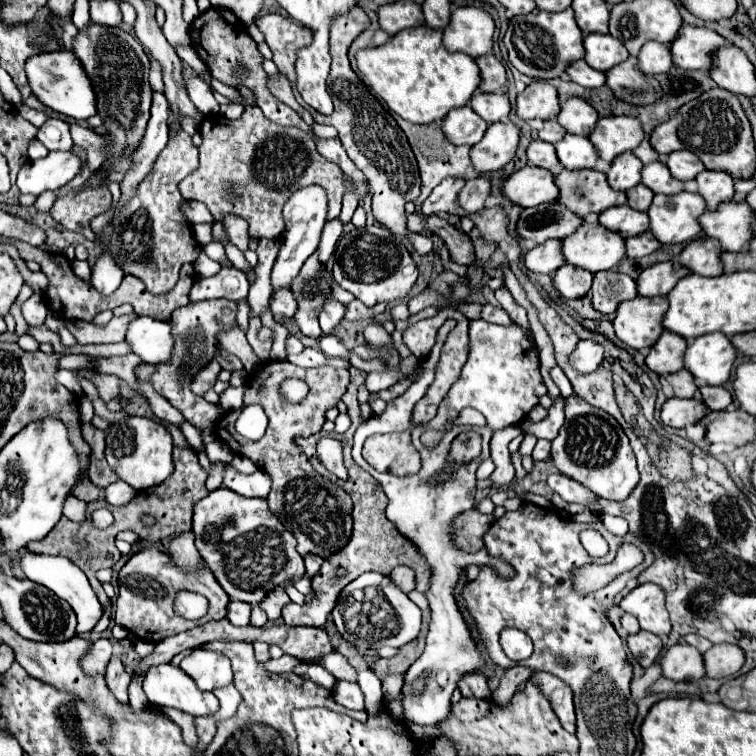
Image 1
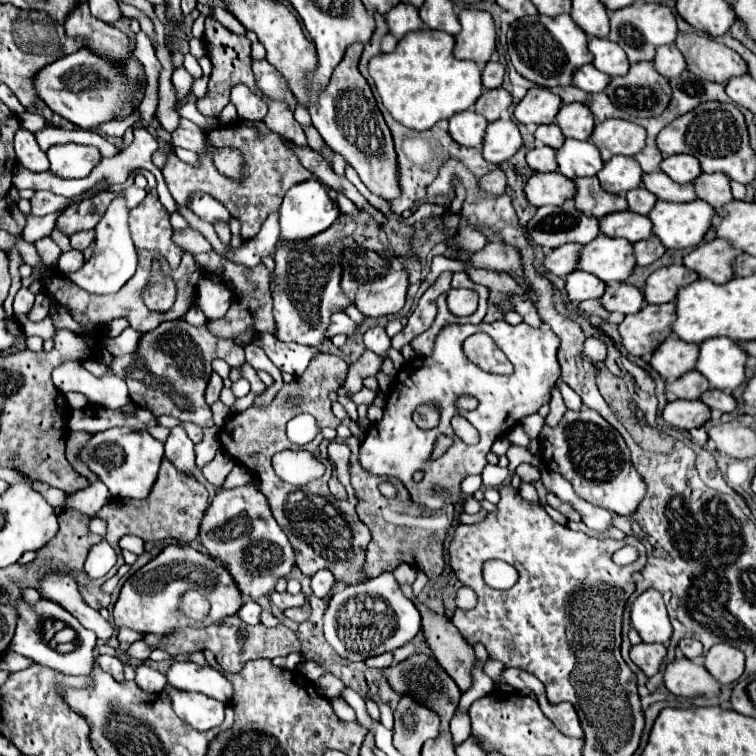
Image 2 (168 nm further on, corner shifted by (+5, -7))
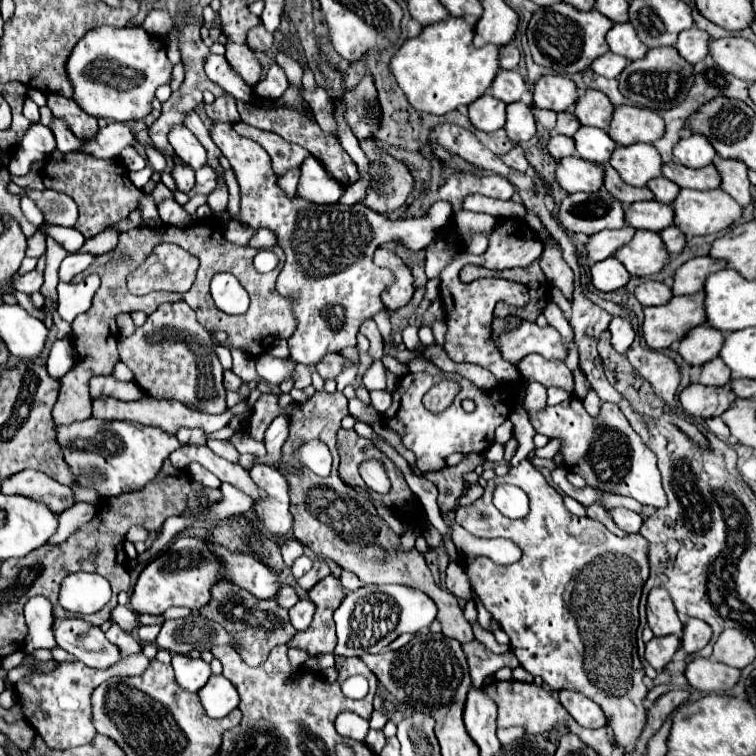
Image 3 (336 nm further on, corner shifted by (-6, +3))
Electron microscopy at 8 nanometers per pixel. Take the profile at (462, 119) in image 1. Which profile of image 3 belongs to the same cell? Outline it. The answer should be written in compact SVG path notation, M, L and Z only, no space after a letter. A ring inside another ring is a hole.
M485 93L469 105L469 121L479 131L497 131L505 125L505 103Z

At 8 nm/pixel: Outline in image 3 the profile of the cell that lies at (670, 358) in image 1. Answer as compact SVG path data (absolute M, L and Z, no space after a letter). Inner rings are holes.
M699 325L687 333L677 345L677 353L689 365L703 365L719 355L719 345L723 345L723 333L711 329L709 325Z

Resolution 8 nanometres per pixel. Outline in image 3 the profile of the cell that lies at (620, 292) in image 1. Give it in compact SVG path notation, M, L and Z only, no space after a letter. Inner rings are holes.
M645 281L645 283L641 283L635 289L635 297L637 297L637 301L643 307L649 307L649 305L663 305L663 303L667 303L673 297L673 293L671 293L671 289L665 283Z

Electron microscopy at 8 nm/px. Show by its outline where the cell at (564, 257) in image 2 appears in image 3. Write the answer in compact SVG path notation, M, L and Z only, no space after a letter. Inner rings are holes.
M623 227L615 231L601 231L589 237L587 241L587 257L591 263L603 261L615 253L615 249L623 247L627 241L631 241L635 229L633 227Z

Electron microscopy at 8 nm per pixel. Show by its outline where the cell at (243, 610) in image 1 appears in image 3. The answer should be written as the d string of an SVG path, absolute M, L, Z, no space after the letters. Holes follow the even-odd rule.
M283 585L283 587L277 591L277 595L275 595L273 599L275 599L275 601L279 603L279 607L283 607L283 609L291 609L291 607L299 601L295 589L289 587L289 585Z

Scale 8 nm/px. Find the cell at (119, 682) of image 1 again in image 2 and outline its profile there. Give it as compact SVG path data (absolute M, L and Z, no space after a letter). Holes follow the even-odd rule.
M98 655L98 665L102 667L102 671L110 671L110 675L116 681L124 679L124 663L118 657L112 655Z

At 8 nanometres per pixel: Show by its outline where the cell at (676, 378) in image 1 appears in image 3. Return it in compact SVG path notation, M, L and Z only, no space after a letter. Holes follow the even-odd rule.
M715 357L713 361L707 361L701 367L701 373L697 377L697 383L711 385L711 387L723 387L727 381L731 381L731 371L727 369L727 365L723 365L719 357Z

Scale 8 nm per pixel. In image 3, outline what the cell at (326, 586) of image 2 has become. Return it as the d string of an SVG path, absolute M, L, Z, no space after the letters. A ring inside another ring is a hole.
M341 571L341 577L339 577L339 581L341 581L341 585L347 589L347 591L353 591L353 589L357 589L357 587L361 587L361 581L351 573L351 571Z

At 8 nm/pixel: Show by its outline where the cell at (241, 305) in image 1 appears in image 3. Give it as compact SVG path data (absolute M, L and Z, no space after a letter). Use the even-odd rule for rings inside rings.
M101 397L101 399L93 399L93 415L97 419L119 419L119 421L133 421L133 423L141 423L141 425L153 425L159 429L165 429L167 433L175 435L175 431L179 427L199 427L207 433L213 433L225 425L229 425L229 421L235 415L241 415L247 411L247 401L237 403L233 409L227 409L221 415L209 415L209 413L199 413L195 409L189 409L187 405L173 401L173 399L153 399L153 397L143 397L137 401L121 401L115 397Z

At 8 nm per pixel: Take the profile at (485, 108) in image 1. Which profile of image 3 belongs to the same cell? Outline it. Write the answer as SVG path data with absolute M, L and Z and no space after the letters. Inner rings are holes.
M499 71L493 79L493 85L489 87L489 93L509 105L521 99L521 95L525 93L525 81L517 71Z

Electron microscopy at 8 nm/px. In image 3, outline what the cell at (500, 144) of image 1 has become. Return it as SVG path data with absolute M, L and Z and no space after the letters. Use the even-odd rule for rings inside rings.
M523 101L507 105L507 123L505 123L507 139L515 141L515 145L529 141L535 135L535 119L529 105Z

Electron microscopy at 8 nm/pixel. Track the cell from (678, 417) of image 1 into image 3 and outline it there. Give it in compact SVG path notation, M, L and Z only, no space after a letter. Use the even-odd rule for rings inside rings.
M691 383L681 391L679 401L689 415L709 419L709 417L719 417L723 411L727 411L735 401L735 393L731 391L729 385L705 387Z

